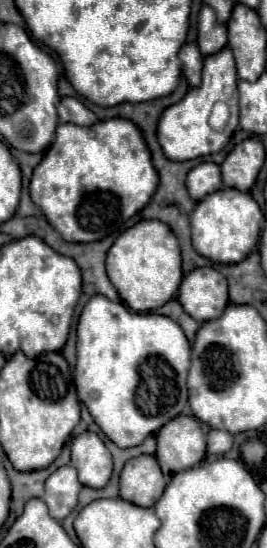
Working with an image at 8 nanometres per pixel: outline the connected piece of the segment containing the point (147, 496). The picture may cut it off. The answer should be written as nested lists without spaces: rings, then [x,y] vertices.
[[[137,456],[125,462],[119,480],[119,496],[123,500],[151,508],[163,490],[165,478],[155,456]]]

